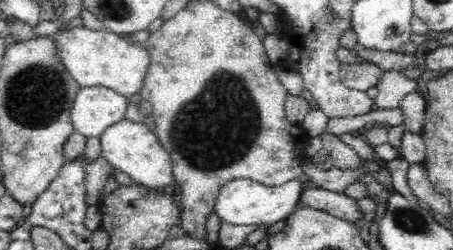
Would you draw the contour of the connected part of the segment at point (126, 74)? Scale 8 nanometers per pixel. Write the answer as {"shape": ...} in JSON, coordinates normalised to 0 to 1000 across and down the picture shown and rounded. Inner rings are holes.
{"shape":[[[181,104],[141,112],[117,140],[117,160],[132,248],[179,352],[236,348],[265,380],[289,388],[313,348],[331,260],[331,224],[318,180],[287,168],[234,108],[221,124]]]}

